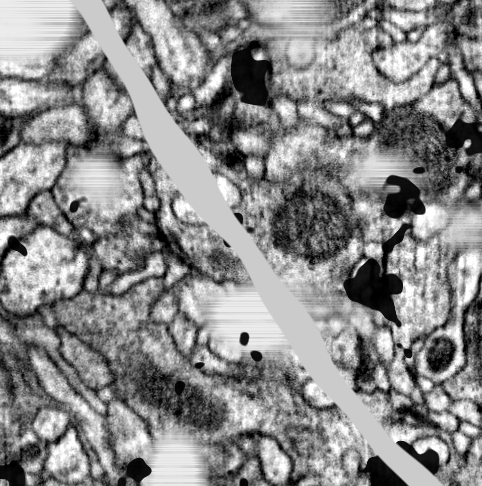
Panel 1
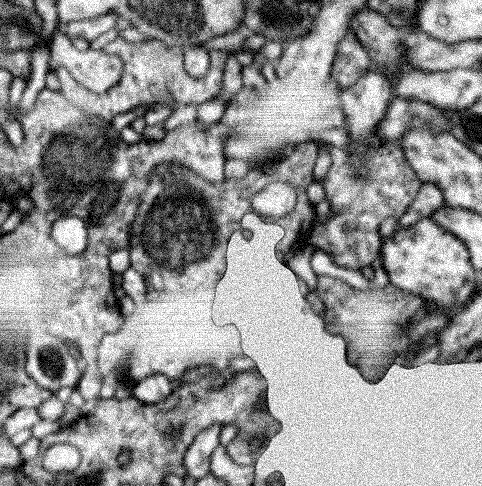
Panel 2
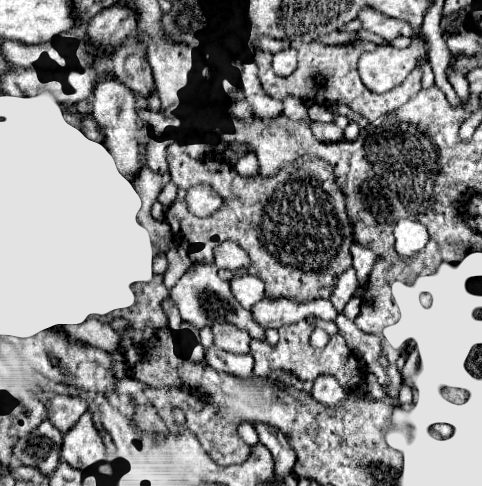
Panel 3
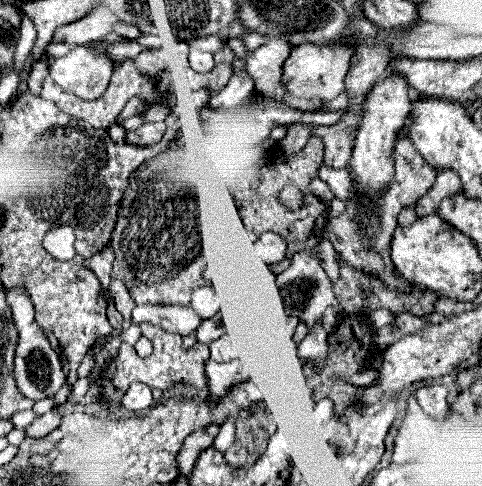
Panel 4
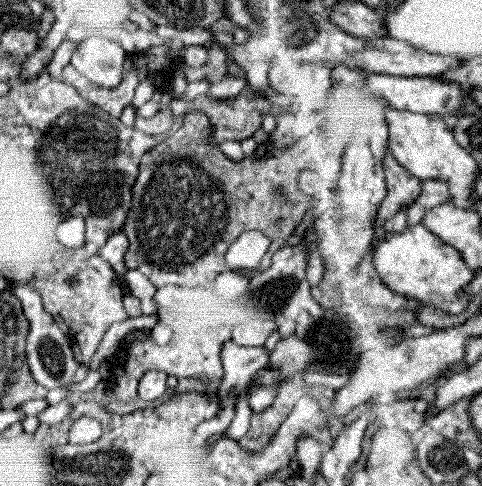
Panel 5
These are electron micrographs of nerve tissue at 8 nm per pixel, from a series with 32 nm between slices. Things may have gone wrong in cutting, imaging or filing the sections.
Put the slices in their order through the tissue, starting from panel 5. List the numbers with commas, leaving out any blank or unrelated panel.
5, 4, 3, 2, 1

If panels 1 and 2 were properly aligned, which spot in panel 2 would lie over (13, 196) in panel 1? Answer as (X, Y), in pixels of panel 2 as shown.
(459, 189)

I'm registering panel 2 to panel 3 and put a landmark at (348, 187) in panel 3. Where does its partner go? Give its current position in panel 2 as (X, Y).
(133, 187)

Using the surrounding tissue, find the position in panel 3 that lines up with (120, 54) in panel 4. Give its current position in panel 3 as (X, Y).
(350, 50)

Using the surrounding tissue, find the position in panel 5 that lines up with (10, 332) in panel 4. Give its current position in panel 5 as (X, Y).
(19, 321)

